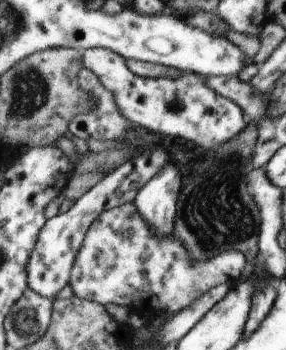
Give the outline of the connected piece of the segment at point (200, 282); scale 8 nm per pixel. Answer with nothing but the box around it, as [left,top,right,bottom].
[68,202,246,314]

